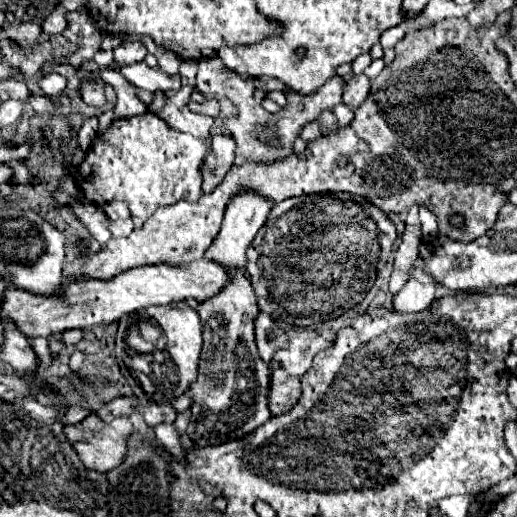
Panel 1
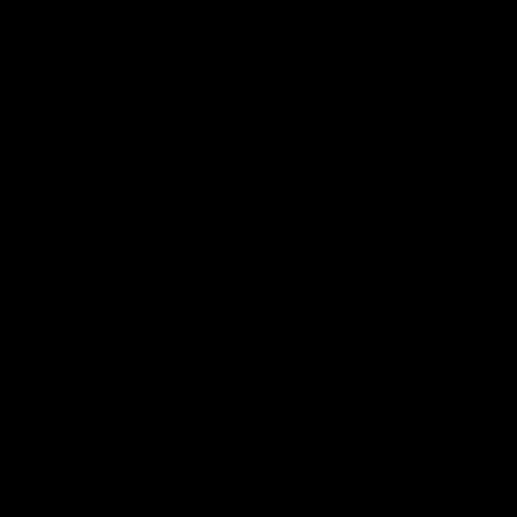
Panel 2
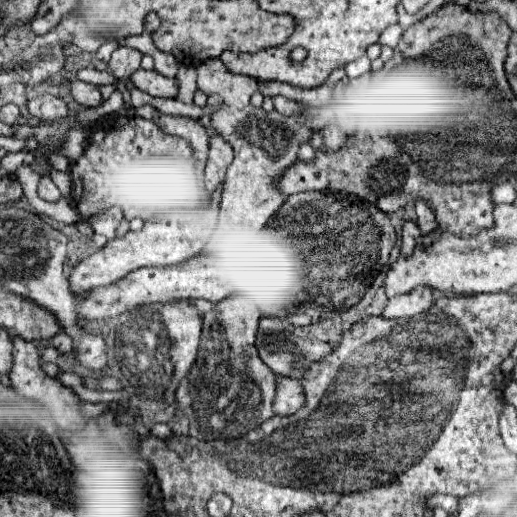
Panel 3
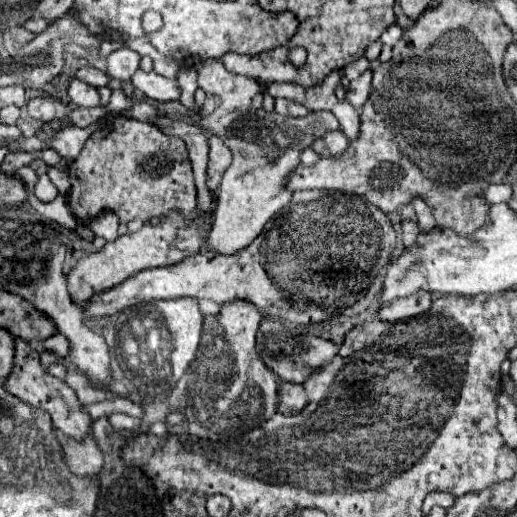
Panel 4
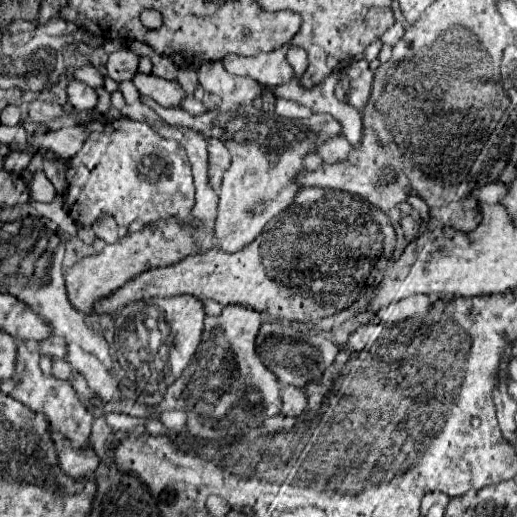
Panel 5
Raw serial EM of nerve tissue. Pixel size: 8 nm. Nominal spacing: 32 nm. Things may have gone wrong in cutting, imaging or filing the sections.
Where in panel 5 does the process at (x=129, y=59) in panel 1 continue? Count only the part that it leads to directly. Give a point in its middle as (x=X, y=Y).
(x=123, y=65)

